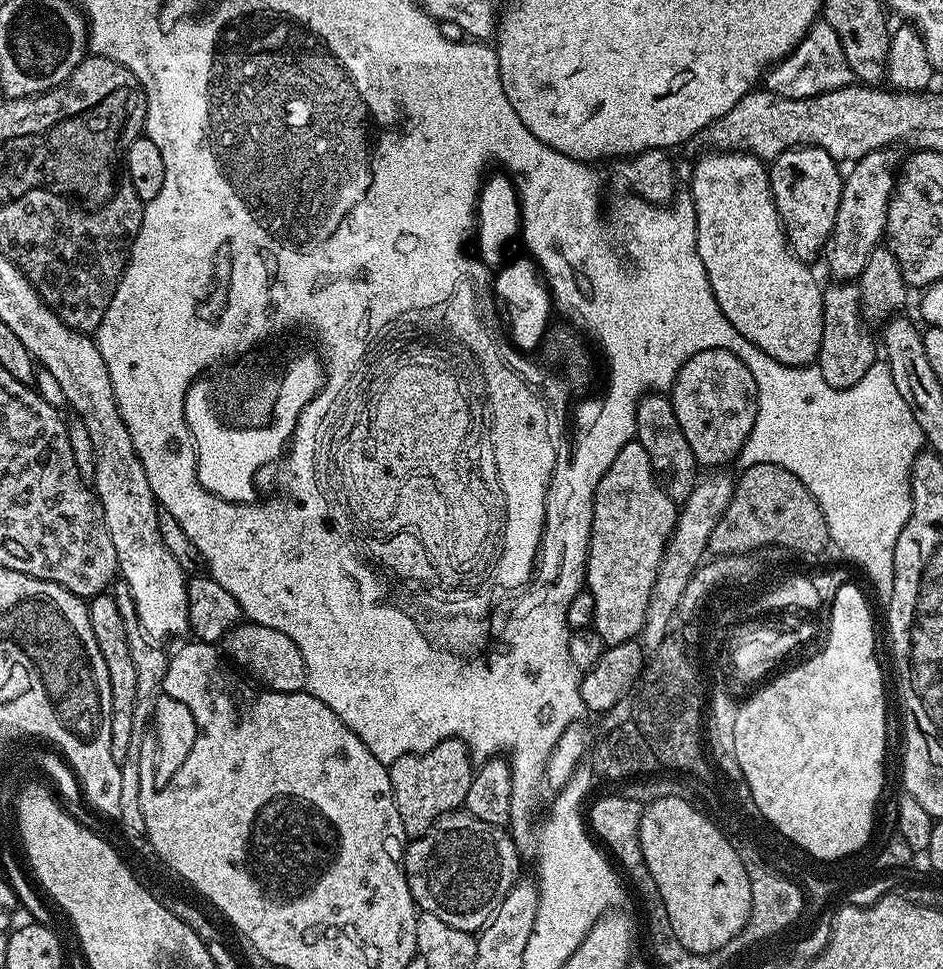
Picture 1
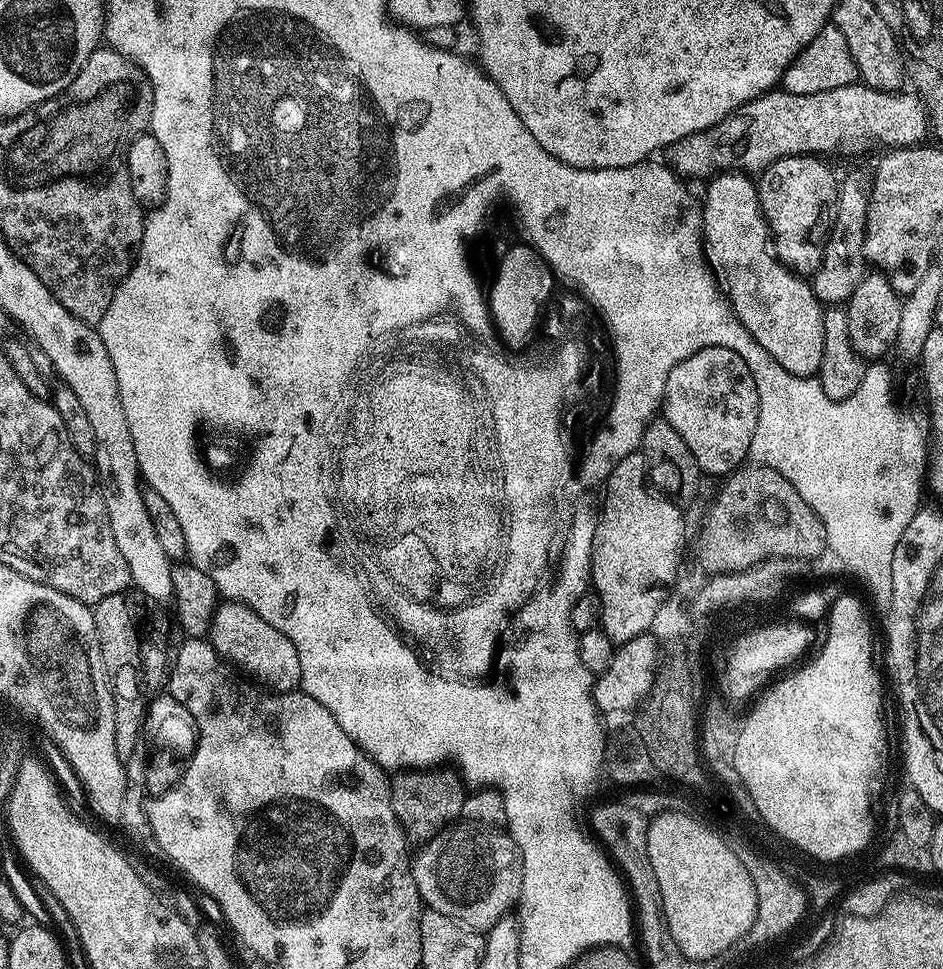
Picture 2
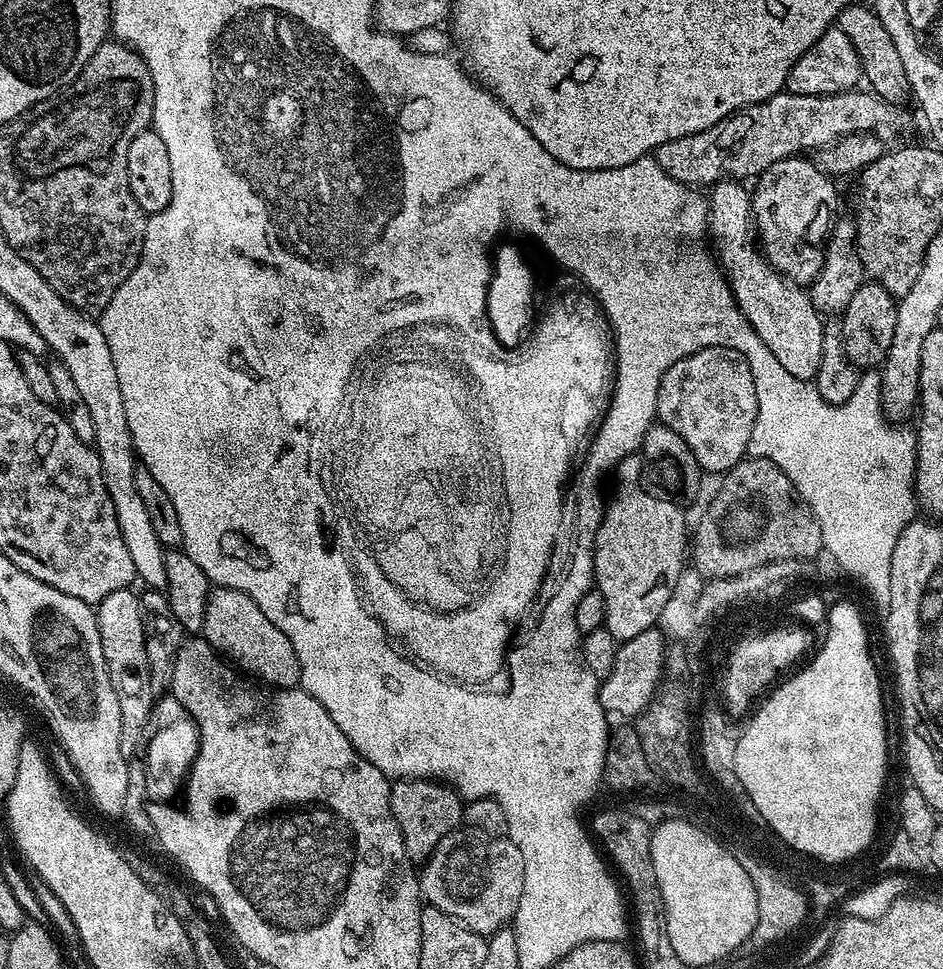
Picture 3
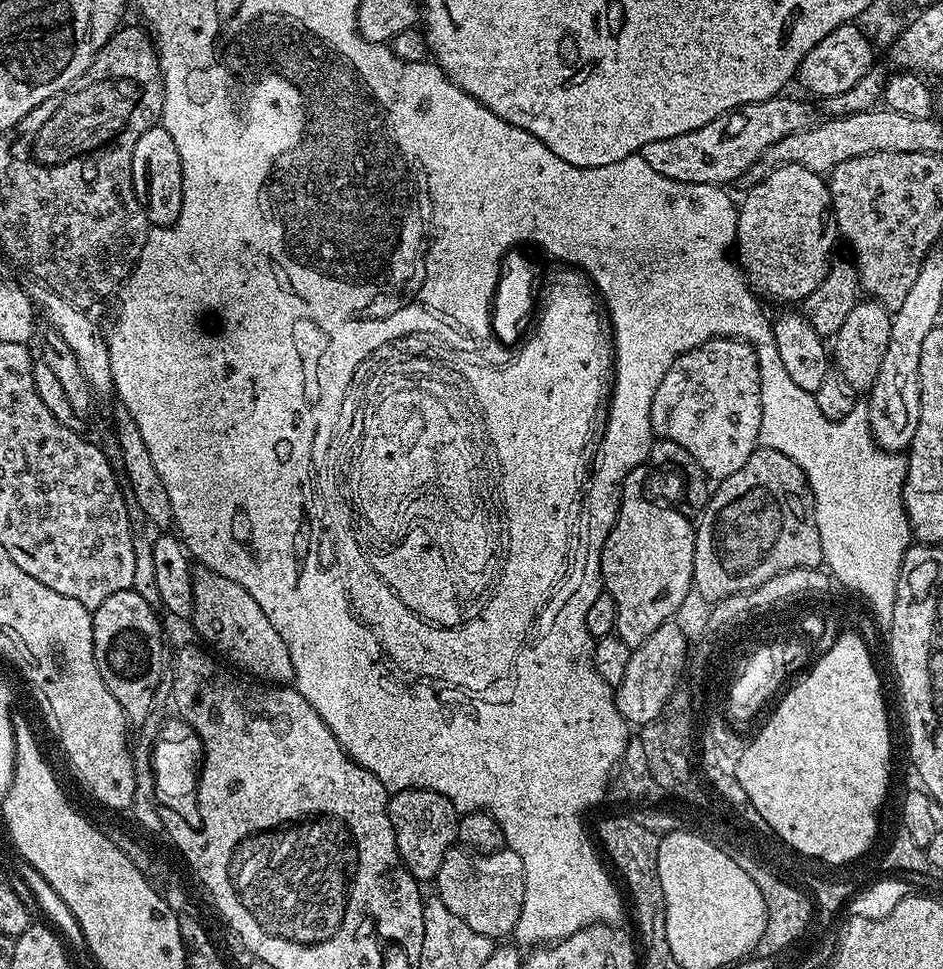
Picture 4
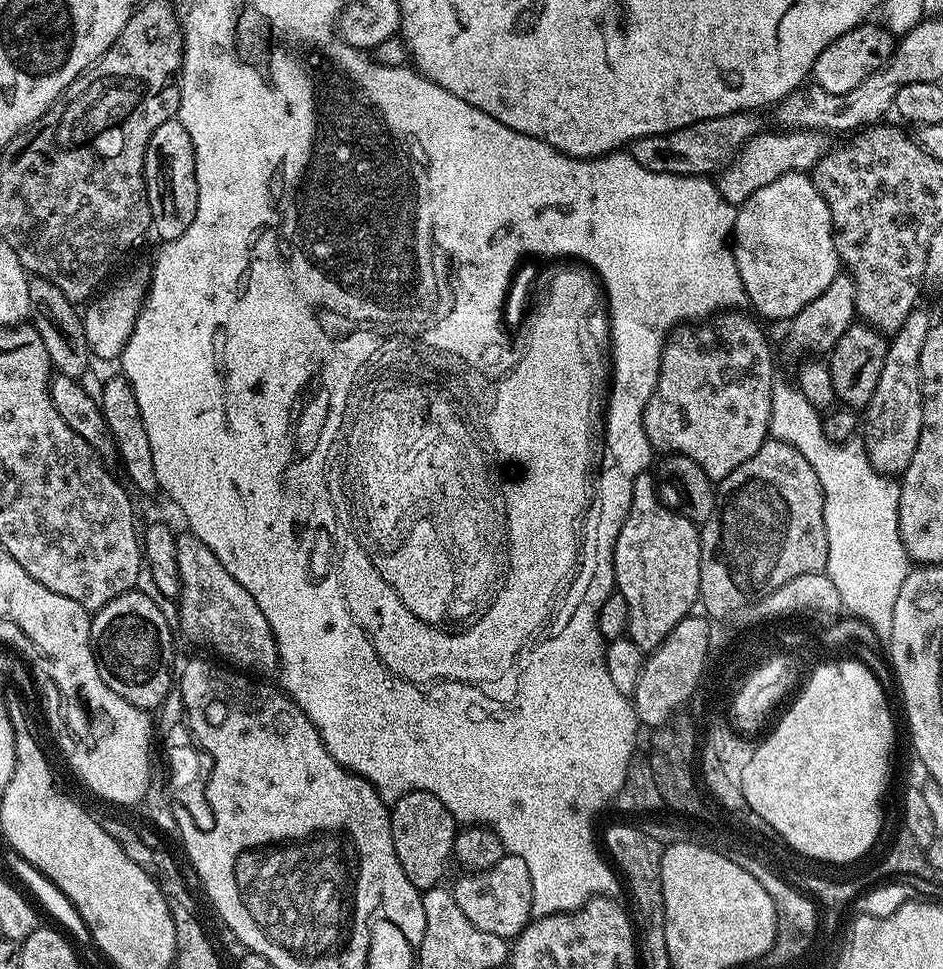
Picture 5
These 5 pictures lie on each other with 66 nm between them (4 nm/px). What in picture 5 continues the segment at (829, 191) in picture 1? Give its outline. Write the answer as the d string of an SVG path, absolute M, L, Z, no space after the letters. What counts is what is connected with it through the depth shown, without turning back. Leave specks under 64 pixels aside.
M806 172L774 178L774 182L754 190L737 207L730 251L736 259L751 311L768 320L792 320L842 272L832 237L830 206L826 206L826 198L822 198Z

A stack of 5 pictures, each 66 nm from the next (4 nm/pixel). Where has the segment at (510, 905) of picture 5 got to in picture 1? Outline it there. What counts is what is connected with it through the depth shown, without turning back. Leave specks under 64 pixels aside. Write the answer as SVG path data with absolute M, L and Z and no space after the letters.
M463 810L438 817L425 836L404 849L404 873L417 909L442 918L446 926L479 933L522 876L520 852L506 833Z

